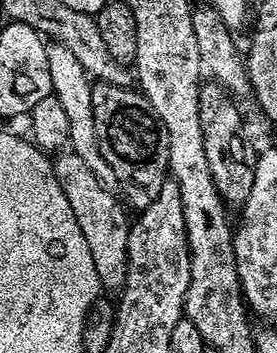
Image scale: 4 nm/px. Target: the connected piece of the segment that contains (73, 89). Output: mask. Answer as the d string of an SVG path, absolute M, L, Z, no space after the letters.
M51 41L47 45L46 51L48 52L48 72L52 72L53 97L60 100L60 104L64 107L64 112L68 116L69 149L80 156L84 160L84 164L88 164L88 168L92 168L92 172L96 172L96 180L100 180L111 188L117 187L119 180L116 172L112 172L108 160L104 160L96 136L96 120L92 112L92 79L90 75L84 72L84 64L80 64L80 60L61 42Z

